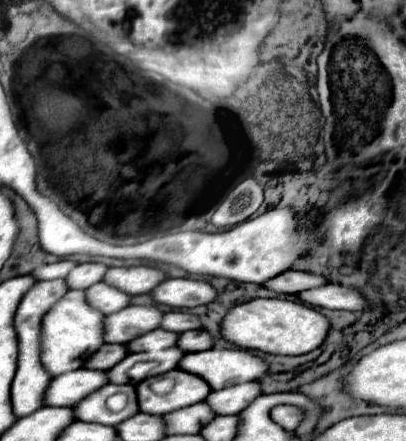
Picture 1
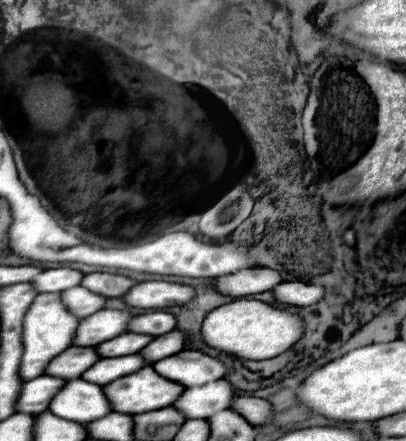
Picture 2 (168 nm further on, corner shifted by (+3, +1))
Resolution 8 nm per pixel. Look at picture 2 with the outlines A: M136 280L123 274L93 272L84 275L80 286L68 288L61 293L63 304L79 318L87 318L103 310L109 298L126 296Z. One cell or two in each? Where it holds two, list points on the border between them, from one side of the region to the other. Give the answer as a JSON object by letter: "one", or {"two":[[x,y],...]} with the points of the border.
{"A":{"two":[[80,285],[103,295],[107,299]]}}

